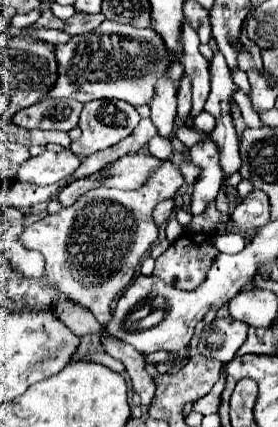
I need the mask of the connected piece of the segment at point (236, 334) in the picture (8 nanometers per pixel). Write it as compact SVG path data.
M231 317L215 319L199 337L199 353L229 363L247 339L249 325Z

